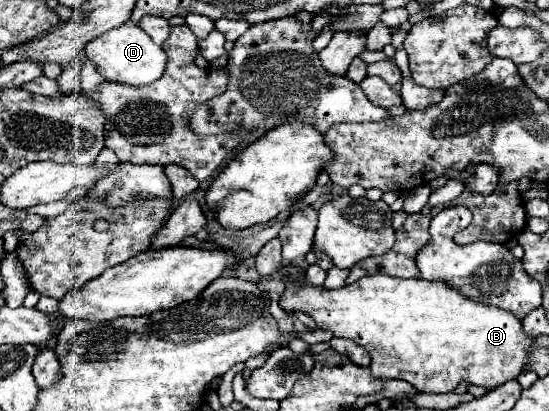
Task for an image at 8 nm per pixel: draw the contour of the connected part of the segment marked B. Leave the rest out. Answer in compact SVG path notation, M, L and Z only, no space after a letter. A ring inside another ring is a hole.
M289 264L283 268L285 292L279 300L285 312L303 312L311 316L321 330L329 330L339 338L349 338L363 346L371 354L369 370L377 378L399 378L413 384L419 392L453 392L459 382L475 386L497 388L507 380L515 380L529 356L531 338L523 334L521 320L509 312L501 312L493 306L483 306L467 300L455 288L441 282L425 282L419 278L393 278L387 274L363 276L361 280L327 290L323 286L311 286L297 266Z

